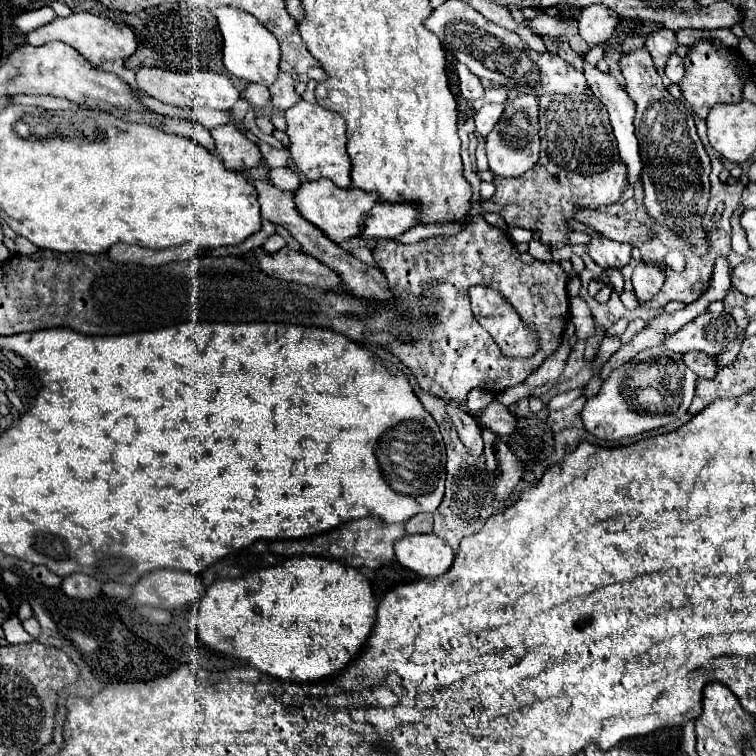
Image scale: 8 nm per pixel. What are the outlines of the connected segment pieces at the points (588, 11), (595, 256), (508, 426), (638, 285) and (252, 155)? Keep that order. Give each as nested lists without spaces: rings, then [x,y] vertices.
[[[600,4],[586,6],[580,10],[580,16],[578,16],[580,36],[584,38],[584,42],[588,46],[604,44],[616,32],[618,22],[620,22],[620,18],[616,14],[612,14],[612,10],[608,10],[606,6],[600,6]]]
[[[600,234],[592,236],[592,242],[588,244],[590,258],[604,270],[622,270],[624,266],[628,266],[632,262],[630,250],[630,244],[612,242]]]
[[[496,400],[492,402],[492,406],[484,408],[484,414],[480,414],[480,418],[476,418],[476,420],[500,436],[512,436],[518,430],[516,416],[502,404],[498,404]]]
[[[648,260],[648,262],[640,262],[634,272],[632,272],[632,284],[634,284],[634,292],[640,300],[640,304],[644,304],[646,300],[650,300],[664,284],[664,266]]]
[[[234,124],[216,126],[210,132],[216,142],[216,154],[228,170],[246,172],[250,168],[262,166],[262,154],[258,146],[250,142]]]

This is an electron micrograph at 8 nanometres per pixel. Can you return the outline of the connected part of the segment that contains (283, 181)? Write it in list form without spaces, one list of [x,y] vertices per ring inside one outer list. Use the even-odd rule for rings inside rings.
[[[274,168],[274,170],[270,170],[268,180],[270,180],[272,184],[276,184],[276,188],[280,188],[280,190],[290,190],[290,192],[294,192],[294,190],[300,186],[300,174],[292,172],[292,170],[288,170],[288,168]]]

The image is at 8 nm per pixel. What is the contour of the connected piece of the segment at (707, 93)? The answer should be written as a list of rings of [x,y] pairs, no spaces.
[[[698,40],[692,46],[690,54],[684,58],[684,64],[686,64],[686,74],[680,82],[680,88],[684,98],[696,112],[696,116],[700,116],[702,120],[708,116],[712,106],[726,104],[726,100],[742,100],[744,80],[738,74],[738,66],[736,66],[738,60],[726,50],[714,48],[710,40]]]

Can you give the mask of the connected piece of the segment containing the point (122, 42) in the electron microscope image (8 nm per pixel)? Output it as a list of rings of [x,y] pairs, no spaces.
[[[72,12],[66,18],[56,16],[52,22],[32,30],[26,38],[28,38],[30,46],[42,46],[42,44],[48,44],[48,42],[54,42],[54,40],[66,42],[72,48],[76,48],[84,58],[88,58],[88,62],[92,62],[94,66],[102,66],[106,60],[118,60],[118,58],[126,60],[136,52],[136,46],[138,46],[138,40],[136,40],[130,26],[116,24],[108,18],[94,16],[94,14],[88,14],[88,12]]]

